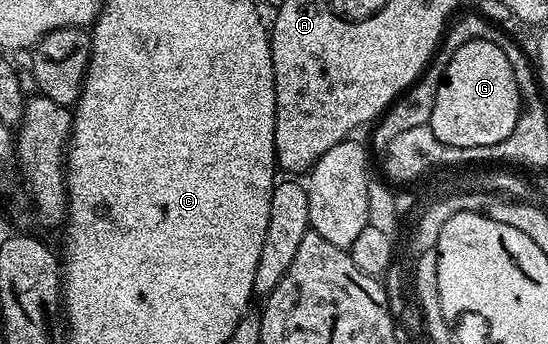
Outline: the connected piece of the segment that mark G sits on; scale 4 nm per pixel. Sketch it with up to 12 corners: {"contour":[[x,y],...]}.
{"contour":[[475,38],[442,67],[430,123],[454,148],[520,123],[506,52]]}

